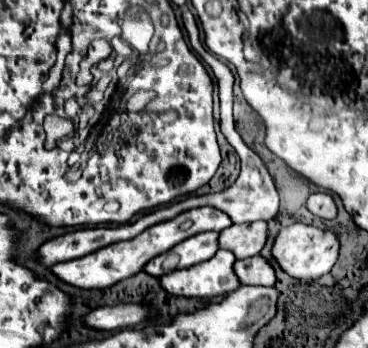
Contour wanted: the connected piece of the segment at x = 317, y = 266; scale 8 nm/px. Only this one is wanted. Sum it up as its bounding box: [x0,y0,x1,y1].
[272,221,340,281]

